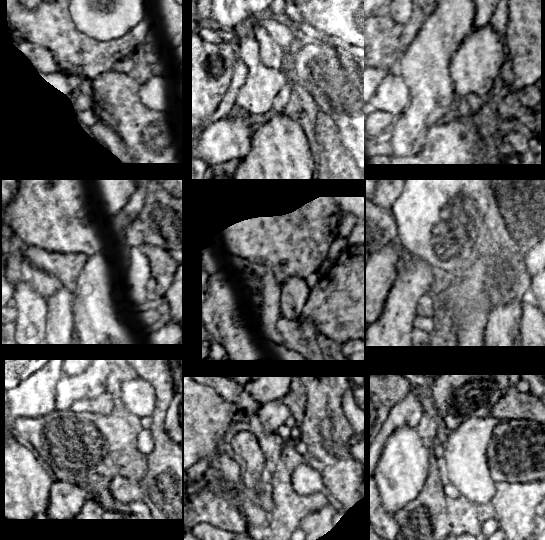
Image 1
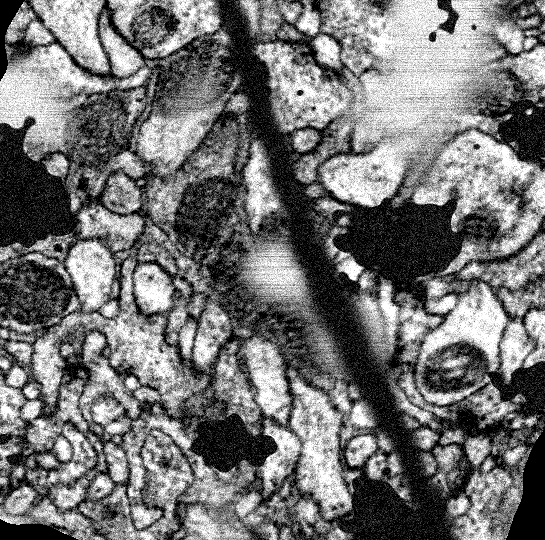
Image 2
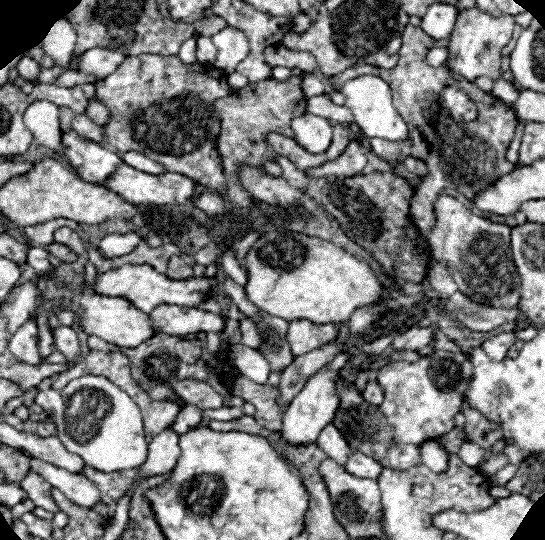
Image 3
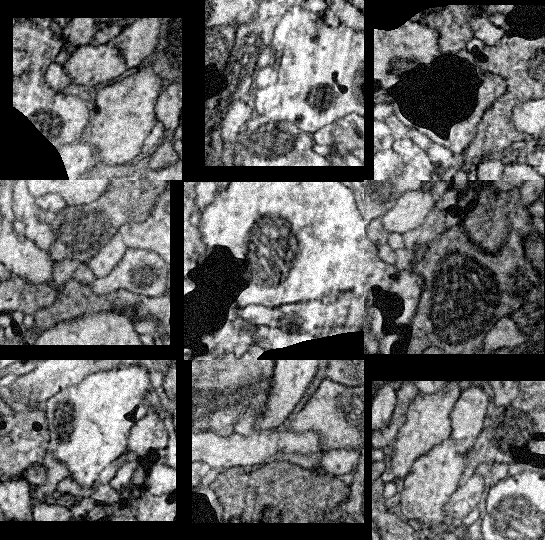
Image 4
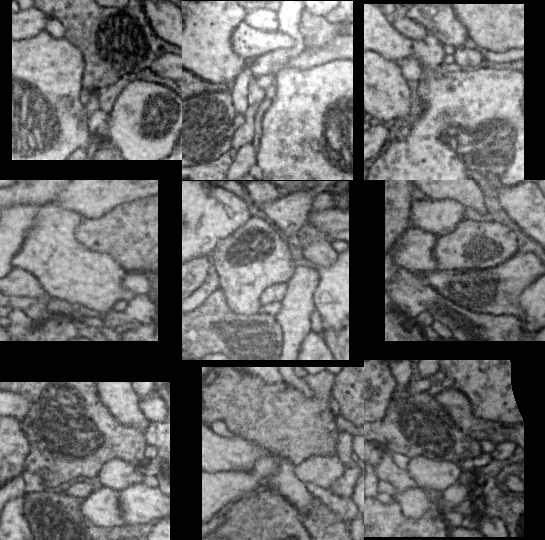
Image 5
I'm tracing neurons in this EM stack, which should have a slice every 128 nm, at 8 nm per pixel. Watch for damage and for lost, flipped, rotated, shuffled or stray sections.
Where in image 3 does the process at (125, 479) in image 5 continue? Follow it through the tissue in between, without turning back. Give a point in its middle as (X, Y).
(98, 115)

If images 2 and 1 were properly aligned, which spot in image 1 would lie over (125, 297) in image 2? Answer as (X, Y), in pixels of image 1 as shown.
(435, 475)

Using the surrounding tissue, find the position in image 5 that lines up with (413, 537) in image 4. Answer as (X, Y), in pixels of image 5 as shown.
(408, 109)

